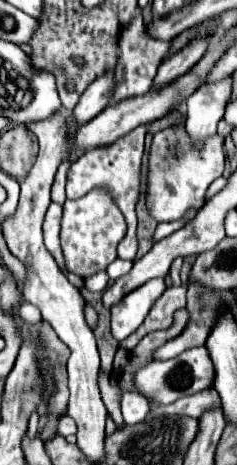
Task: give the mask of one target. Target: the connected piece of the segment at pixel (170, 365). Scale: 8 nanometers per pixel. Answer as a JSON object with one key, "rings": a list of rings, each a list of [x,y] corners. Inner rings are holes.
{"rings":[[[205,346],[185,350],[183,354],[179,354],[179,358],[153,360],[151,364],[147,364],[145,368],[141,368],[135,374],[135,384],[137,384],[139,394],[143,394],[147,400],[151,400],[155,404],[171,404],[173,400],[179,400],[183,396],[209,388],[213,384],[213,380],[215,380],[215,368],[213,368],[211,356]]]}

